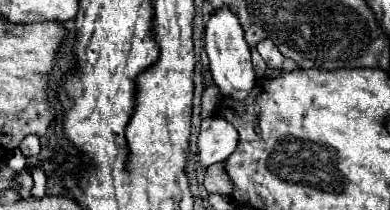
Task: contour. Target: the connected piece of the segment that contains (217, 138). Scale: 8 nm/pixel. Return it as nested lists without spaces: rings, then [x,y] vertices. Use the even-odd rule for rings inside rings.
[[[206,117],[198,135],[198,159],[200,165],[210,167],[228,159],[238,143],[238,133],[224,117]]]

